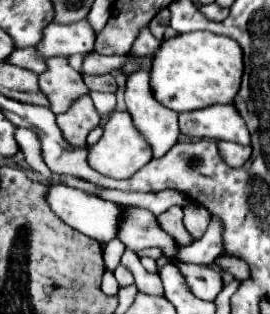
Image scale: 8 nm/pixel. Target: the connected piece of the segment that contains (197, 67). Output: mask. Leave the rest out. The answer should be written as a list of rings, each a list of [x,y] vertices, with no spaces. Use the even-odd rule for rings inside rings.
[[[213,32],[177,34],[169,40],[163,40],[159,50],[153,54],[149,68],[149,84],[155,100],[175,112],[201,110],[209,104],[233,102],[233,96],[241,84],[241,76],[243,60],[239,44]]]

